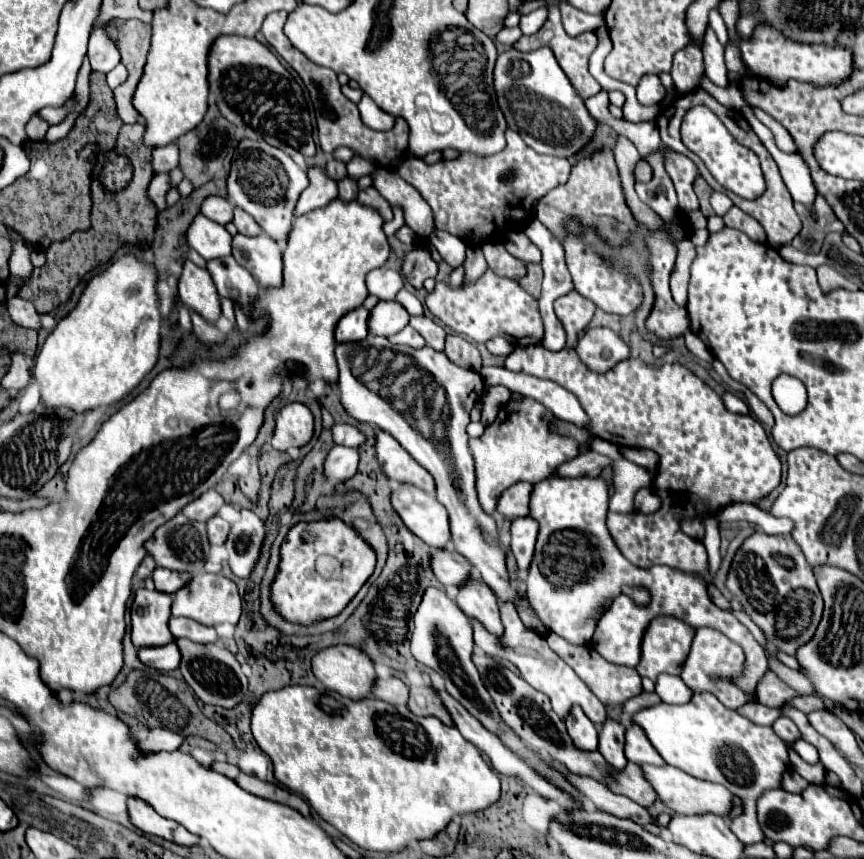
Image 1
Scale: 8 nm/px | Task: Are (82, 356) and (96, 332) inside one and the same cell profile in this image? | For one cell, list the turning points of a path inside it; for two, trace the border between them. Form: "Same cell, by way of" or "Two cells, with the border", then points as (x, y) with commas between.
Same cell, by way of (87, 344)

